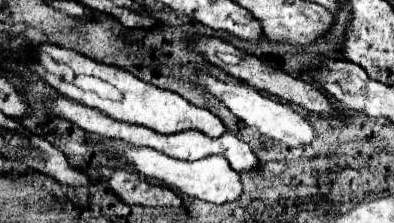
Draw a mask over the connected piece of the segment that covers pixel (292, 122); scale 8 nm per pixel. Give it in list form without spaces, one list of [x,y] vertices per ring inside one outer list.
[[[198,73],[198,79],[200,83],[206,87],[206,91],[210,91],[212,95],[216,95],[220,101],[226,103],[226,107],[236,115],[240,117],[246,125],[250,127],[256,127],[260,133],[264,133],[266,137],[272,137],[276,141],[282,141],[286,143],[288,147],[298,147],[298,145],[310,145],[310,141],[316,137],[316,131],[314,127],[302,117],[298,115],[292,107],[288,105],[282,105],[280,101],[276,99],[268,99],[264,95],[260,95],[254,87],[250,85],[232,85],[232,83],[222,83],[206,73]]]

